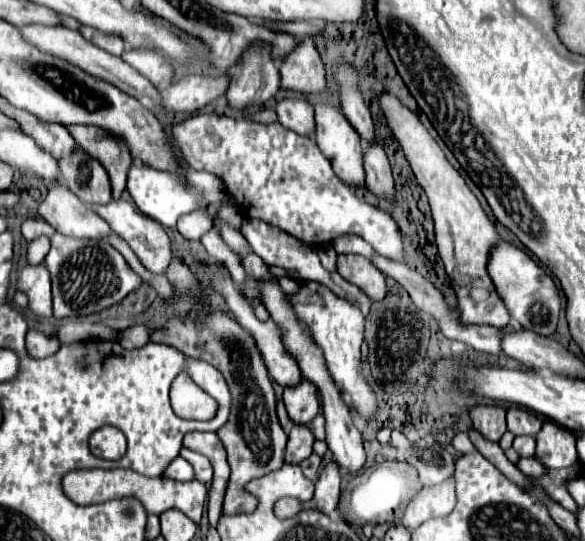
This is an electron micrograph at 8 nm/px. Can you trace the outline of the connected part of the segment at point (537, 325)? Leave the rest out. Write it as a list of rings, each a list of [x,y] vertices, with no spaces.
[[[500,241],[500,245],[496,245],[496,251],[492,251],[492,257],[488,259],[488,275],[492,277],[492,283],[496,285],[496,291],[500,293],[512,319],[520,321],[522,327],[532,329],[540,335],[552,335],[556,331],[560,313],[558,287],[552,277],[534,263],[530,255],[508,241]]]

